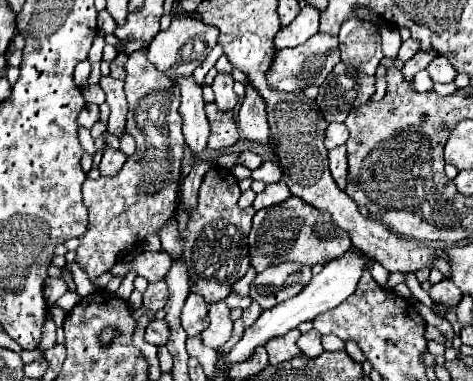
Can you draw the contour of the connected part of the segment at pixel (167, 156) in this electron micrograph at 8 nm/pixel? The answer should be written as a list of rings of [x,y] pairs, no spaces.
[[[137,50],[129,54],[125,64],[125,94],[129,102],[125,130],[139,140],[139,146],[117,176],[101,176],[97,180],[87,178],[83,184],[89,226],[85,236],[79,236],[81,246],[77,248],[75,262],[87,272],[91,284],[95,284],[99,274],[105,274],[115,266],[121,250],[157,234],[173,218],[173,208],[177,206],[185,146],[177,82],[157,72],[147,60],[145,50]]]

